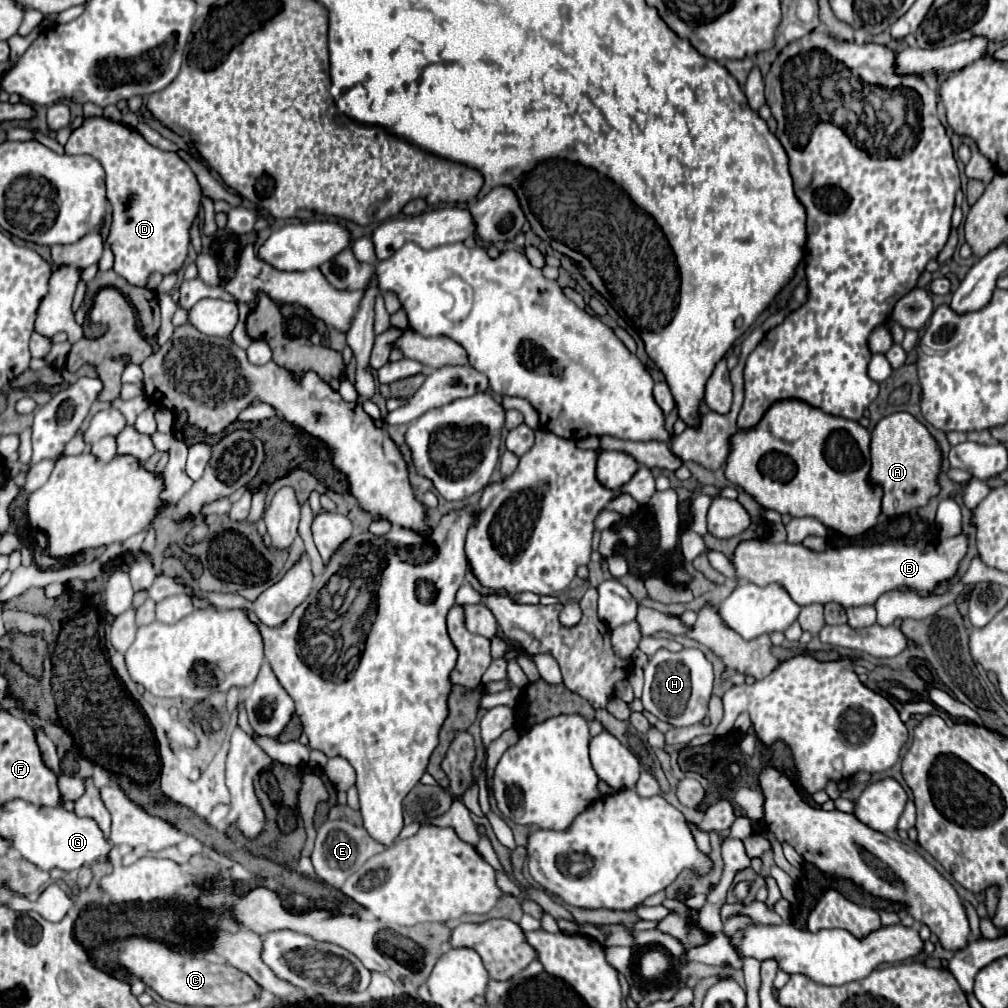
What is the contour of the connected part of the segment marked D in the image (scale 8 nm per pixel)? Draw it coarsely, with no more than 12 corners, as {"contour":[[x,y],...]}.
{"contour":[[85,118],[67,154],[95,157],[113,208],[113,270],[177,272],[201,188],[177,152]]}

